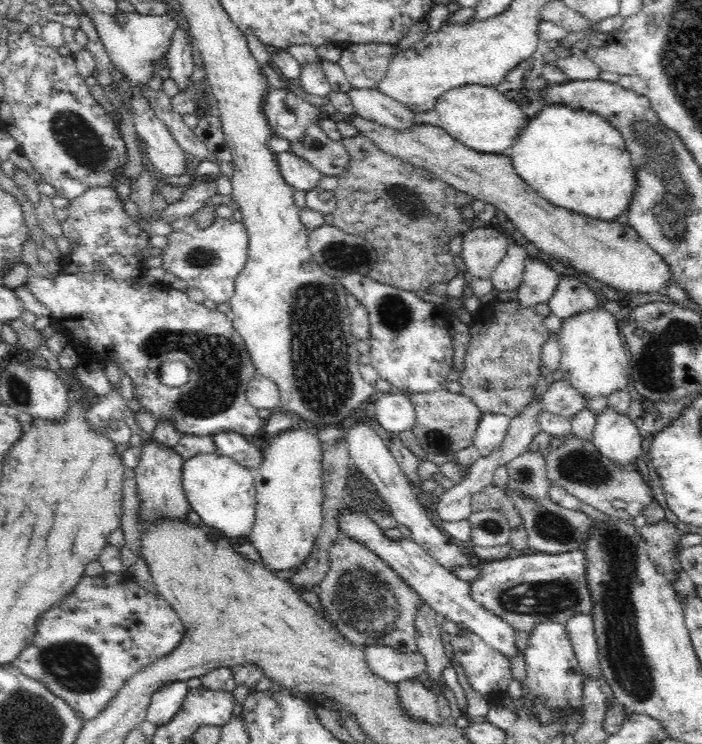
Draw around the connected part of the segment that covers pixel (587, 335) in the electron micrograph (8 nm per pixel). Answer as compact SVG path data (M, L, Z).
M603 308L584 310L562 322L557 339L562 351L560 370L563 381L573 386L581 395L598 399L618 390L627 390L631 383L629 352L613 314Z

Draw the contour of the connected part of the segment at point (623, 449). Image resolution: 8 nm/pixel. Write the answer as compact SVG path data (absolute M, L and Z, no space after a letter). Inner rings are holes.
M610 407L596 417L592 438L594 447L618 469L638 470L638 456L643 456L642 436L634 422L624 415L614 413Z

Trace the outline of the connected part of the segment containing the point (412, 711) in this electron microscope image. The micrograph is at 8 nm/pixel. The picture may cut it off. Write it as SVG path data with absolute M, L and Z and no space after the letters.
M406 680L397 684L398 697L402 709L418 721L430 724L445 724L447 720L440 716L439 703L441 696L436 696L432 690L422 685L418 680Z

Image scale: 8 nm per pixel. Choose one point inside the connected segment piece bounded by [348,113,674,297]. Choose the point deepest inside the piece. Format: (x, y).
(614, 254)

